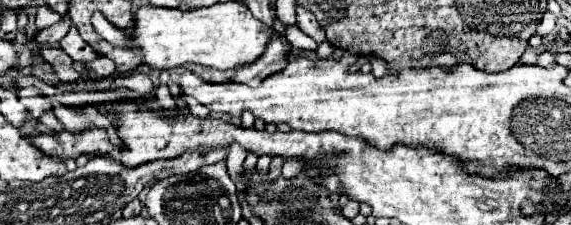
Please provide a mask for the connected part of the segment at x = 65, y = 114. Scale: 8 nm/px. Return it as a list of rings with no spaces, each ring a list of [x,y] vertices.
[[[55,109],[55,117],[61,121],[61,125],[65,129],[69,129],[71,133],[81,133],[81,129],[85,129],[85,125],[95,123],[98,127],[103,127],[107,130],[111,143],[115,146],[122,146],[123,143],[117,136],[115,129],[110,121],[105,121],[105,115],[101,115],[97,109],[89,109],[89,113],[73,113],[73,109]]]

